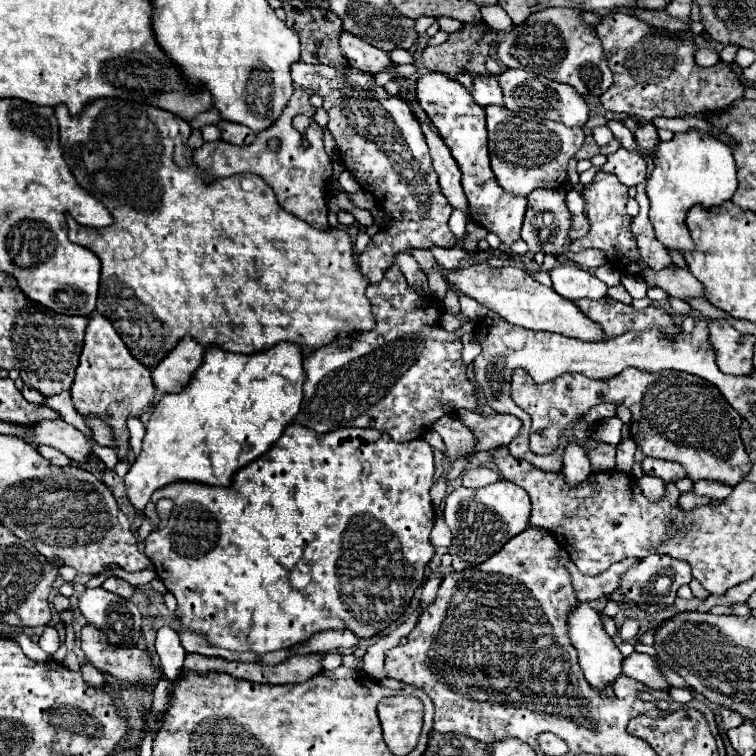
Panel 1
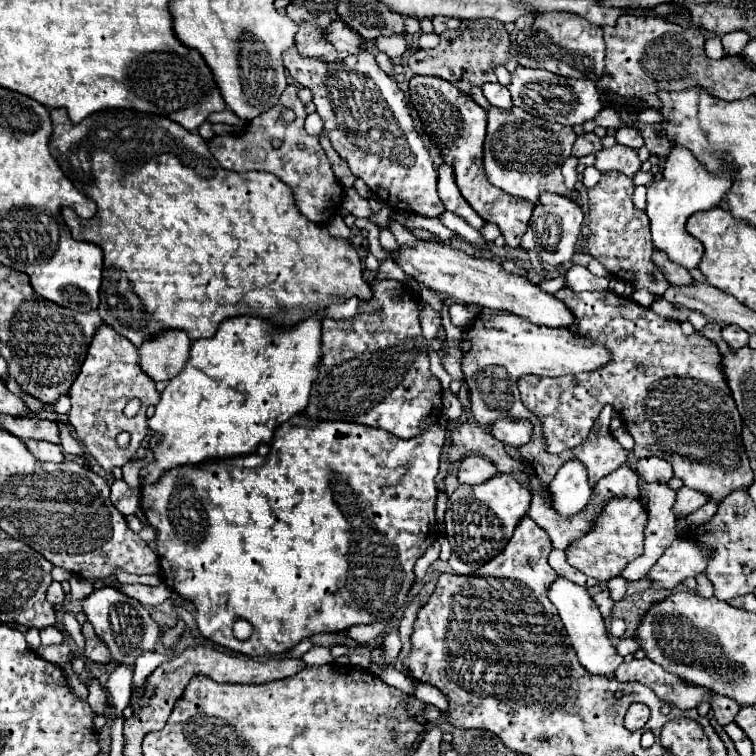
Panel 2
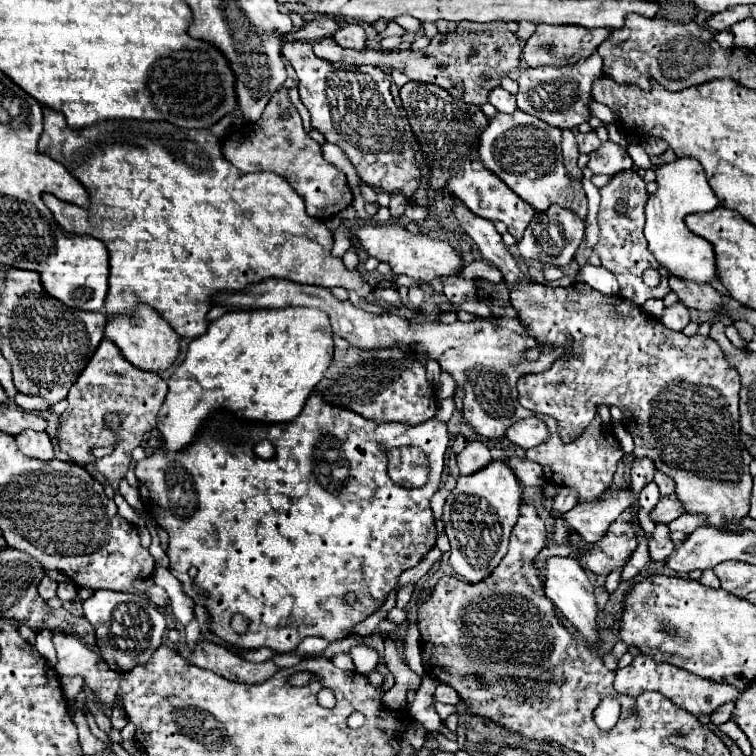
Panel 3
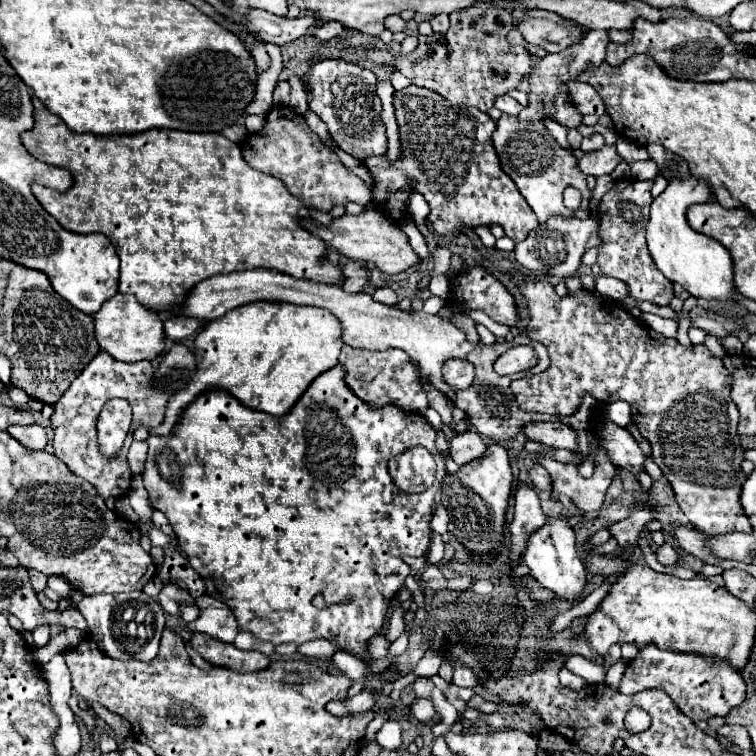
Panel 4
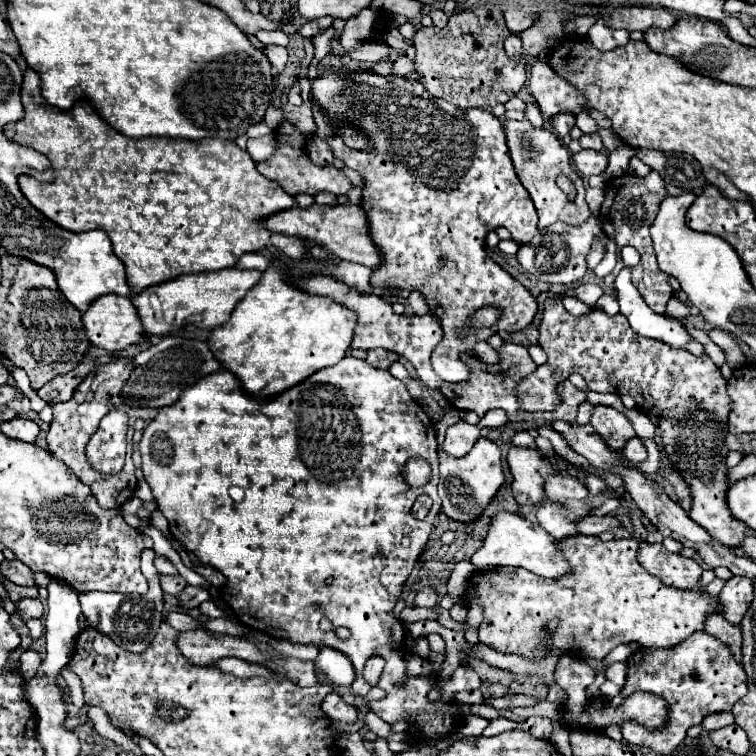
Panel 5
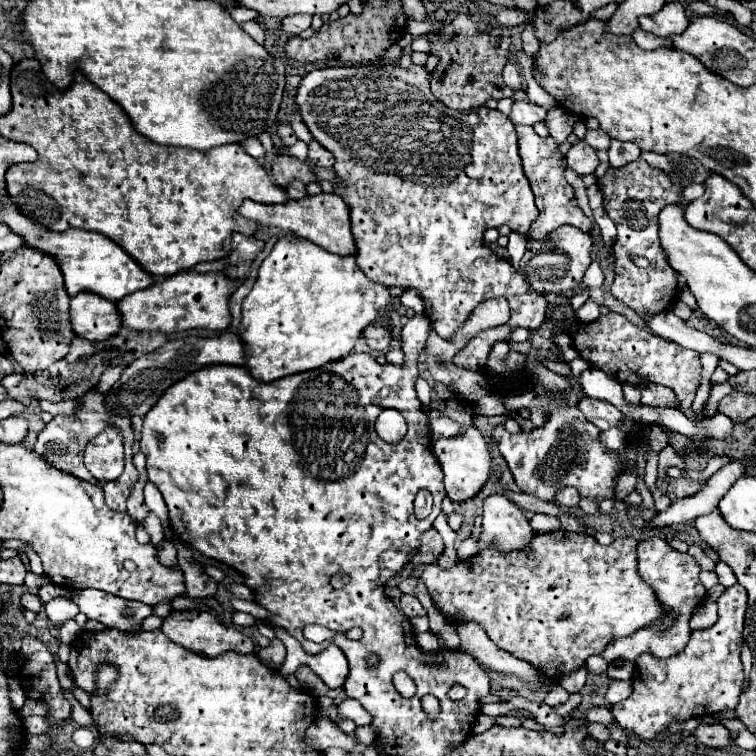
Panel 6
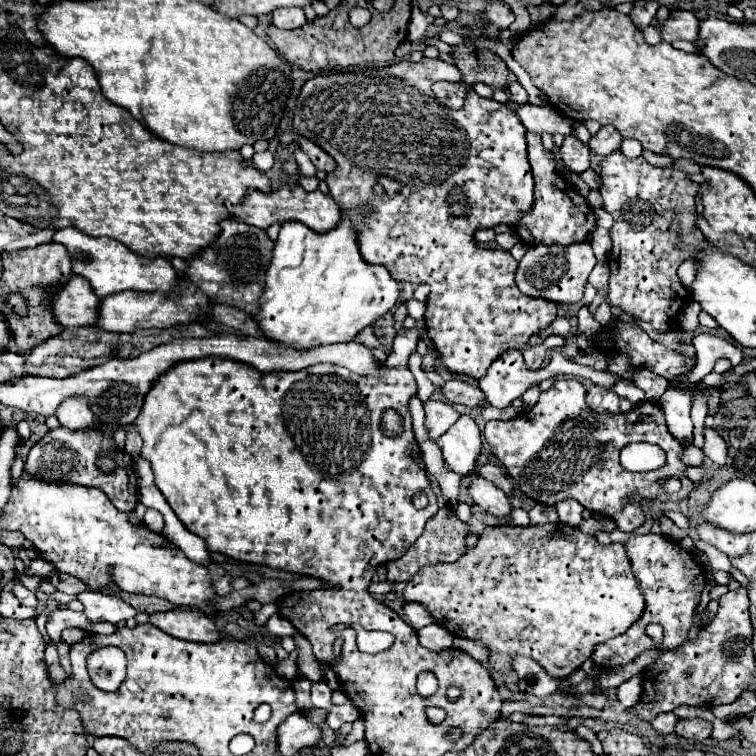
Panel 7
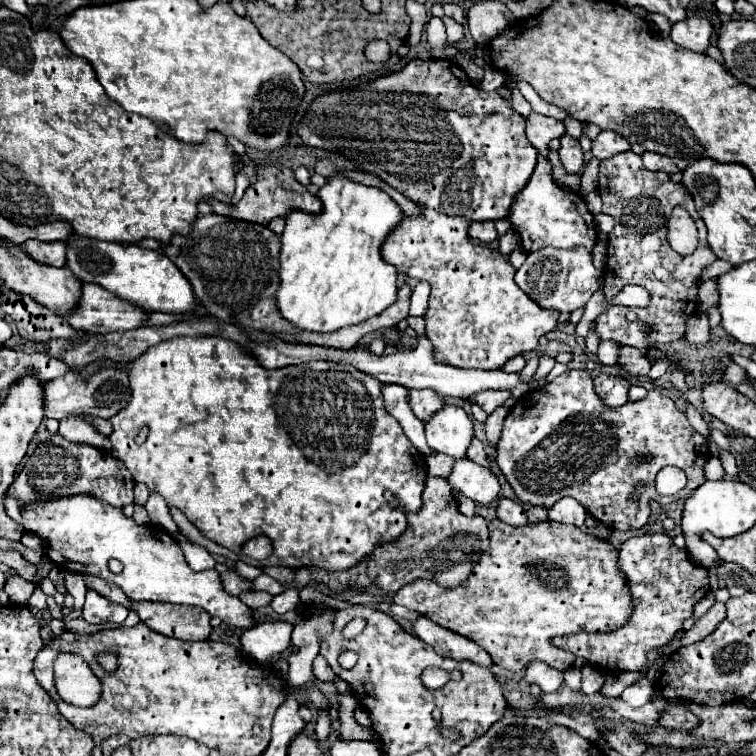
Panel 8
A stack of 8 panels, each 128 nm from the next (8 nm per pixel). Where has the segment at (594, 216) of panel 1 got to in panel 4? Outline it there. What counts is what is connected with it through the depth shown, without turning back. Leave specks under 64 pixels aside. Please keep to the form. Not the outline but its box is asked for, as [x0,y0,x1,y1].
[598,180,674,306]

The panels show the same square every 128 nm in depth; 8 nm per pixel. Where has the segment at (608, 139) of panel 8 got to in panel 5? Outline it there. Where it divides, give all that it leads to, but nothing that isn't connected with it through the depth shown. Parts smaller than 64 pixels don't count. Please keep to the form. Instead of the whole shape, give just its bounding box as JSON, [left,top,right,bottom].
[580,134,602,150]

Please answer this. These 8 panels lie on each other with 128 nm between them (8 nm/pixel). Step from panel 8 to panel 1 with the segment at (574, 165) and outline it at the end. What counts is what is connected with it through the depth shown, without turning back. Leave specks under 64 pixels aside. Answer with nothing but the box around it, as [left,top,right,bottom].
[602,148,646,186]

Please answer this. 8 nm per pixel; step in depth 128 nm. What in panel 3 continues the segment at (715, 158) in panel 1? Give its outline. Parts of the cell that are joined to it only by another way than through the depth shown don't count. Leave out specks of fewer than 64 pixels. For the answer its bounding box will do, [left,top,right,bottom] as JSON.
[626,143,718,284]

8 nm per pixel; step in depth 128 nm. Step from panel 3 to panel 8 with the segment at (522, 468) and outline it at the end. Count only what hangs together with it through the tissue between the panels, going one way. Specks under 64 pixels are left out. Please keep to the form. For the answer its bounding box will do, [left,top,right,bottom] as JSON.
[548,498,586,526]

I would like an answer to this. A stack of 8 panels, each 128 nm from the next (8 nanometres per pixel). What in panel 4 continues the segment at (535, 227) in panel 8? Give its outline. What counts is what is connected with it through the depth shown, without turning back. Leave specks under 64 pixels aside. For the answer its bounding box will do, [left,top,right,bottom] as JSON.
[492,114,590,224]

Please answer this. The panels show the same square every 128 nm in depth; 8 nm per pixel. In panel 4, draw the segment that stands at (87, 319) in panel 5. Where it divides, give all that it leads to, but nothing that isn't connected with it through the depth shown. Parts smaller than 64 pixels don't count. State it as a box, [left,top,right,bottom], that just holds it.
[94,294,164,362]

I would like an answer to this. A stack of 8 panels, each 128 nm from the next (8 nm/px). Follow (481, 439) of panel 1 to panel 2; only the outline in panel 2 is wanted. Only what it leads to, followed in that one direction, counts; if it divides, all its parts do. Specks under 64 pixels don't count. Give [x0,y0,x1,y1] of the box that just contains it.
[444,390,532,448]

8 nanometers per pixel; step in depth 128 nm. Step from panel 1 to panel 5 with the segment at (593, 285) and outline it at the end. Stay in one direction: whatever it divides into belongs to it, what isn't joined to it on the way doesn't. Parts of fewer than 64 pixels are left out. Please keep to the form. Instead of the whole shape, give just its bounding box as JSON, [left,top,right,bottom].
[616,268,690,348]

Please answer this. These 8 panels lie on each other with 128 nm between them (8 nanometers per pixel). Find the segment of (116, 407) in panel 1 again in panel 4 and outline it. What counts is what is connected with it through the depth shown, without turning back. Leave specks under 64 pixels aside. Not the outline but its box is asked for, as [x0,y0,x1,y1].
[50,352,168,500]

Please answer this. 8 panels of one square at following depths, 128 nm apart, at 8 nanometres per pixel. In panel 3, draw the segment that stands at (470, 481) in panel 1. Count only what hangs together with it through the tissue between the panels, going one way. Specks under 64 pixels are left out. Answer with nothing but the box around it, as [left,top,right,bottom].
[456,440,492,474]

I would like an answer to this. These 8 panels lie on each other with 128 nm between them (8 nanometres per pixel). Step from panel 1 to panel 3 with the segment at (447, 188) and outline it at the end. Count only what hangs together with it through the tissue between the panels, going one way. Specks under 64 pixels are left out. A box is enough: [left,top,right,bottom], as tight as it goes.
[454,202,752,528]

